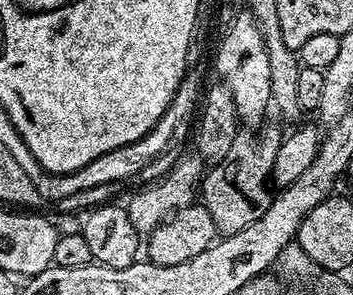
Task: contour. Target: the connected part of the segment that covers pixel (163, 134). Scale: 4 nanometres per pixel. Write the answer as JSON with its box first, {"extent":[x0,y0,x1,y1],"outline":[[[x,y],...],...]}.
{"extent":[50,70,206,204],"outline":[[[190,70],[185,78],[180,81],[176,96],[164,112],[162,118],[159,119],[151,131],[143,136],[142,139],[138,139],[126,147],[120,147],[118,150],[99,155],[93,162],[80,167],[78,171],[63,173],[50,172],[50,178],[54,180],[54,184],[52,184],[54,186],[52,204],[59,204],[62,198],[66,198],[67,195],[76,194],[81,190],[88,190],[93,186],[100,186],[107,182],[117,184],[125,182],[124,180],[130,178],[135,179],[139,177],[142,168],[148,166],[158,154],[163,152],[162,146],[166,144],[166,140],[172,134],[172,130],[182,122],[182,118],[186,116],[186,122],[194,122],[204,92],[202,80],[205,79],[205,76],[206,74],[200,70]]]}

